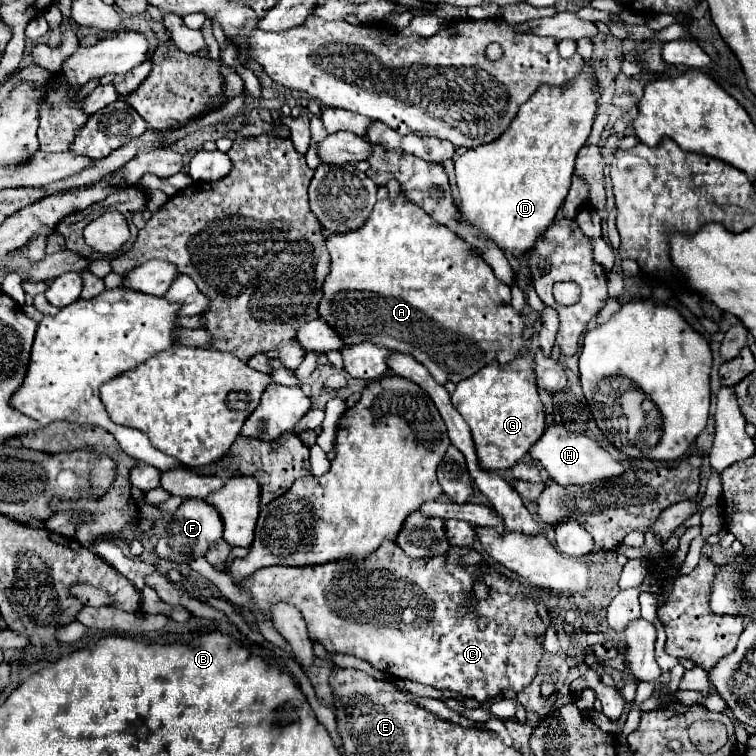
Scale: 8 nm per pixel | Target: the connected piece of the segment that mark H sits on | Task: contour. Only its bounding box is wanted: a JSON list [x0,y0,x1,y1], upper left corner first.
[528,425,624,485]

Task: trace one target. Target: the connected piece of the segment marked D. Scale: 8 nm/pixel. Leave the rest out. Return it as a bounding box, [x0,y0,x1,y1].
[456,63,600,257]

